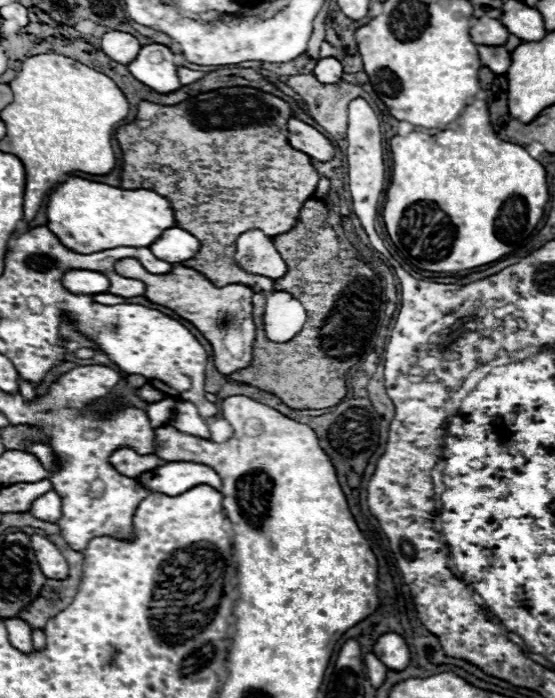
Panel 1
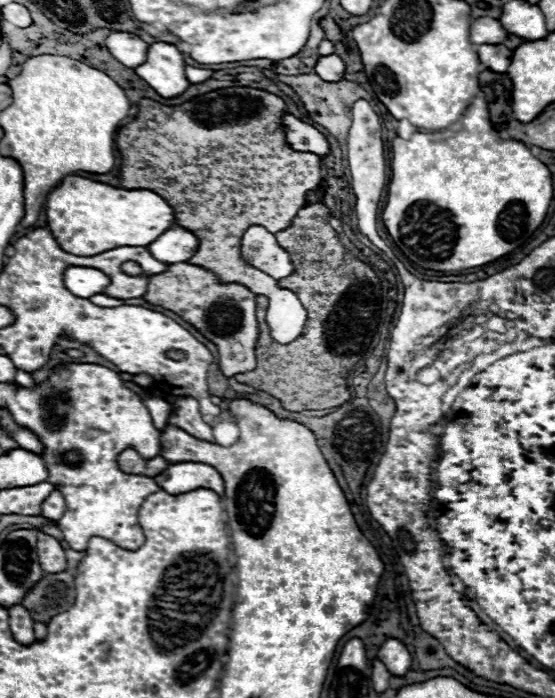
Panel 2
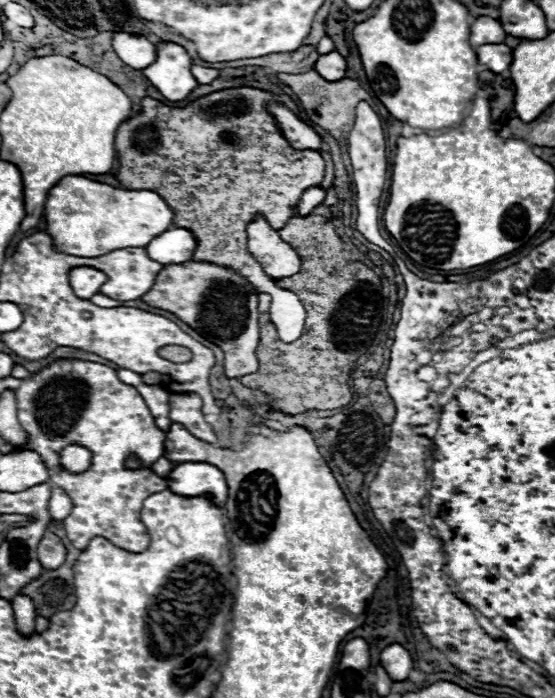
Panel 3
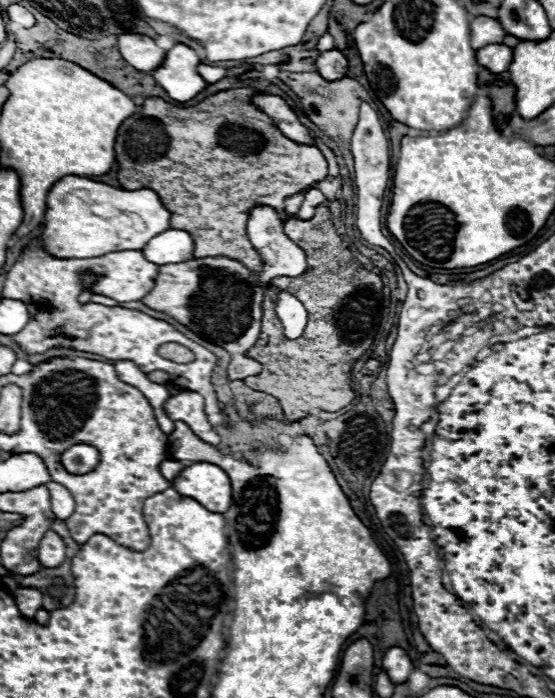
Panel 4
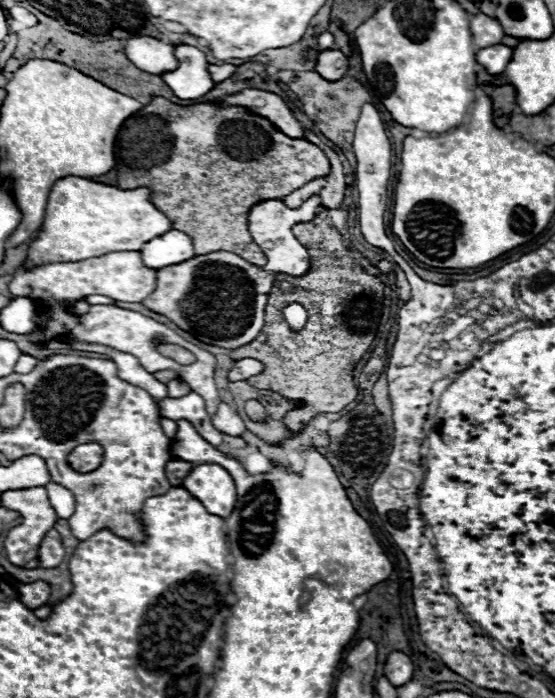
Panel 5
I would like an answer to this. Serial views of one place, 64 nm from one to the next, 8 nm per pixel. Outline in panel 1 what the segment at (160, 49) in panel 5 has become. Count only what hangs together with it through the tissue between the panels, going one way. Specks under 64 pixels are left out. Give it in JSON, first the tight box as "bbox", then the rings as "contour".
{"bbox":[102,30,142,66],"contour":[[[110,30],[102,36],[102,50],[116,62],[128,66],[136,54],[140,52],[142,44],[138,42],[138,38],[134,38],[132,34],[126,32],[118,32],[118,30]]]}

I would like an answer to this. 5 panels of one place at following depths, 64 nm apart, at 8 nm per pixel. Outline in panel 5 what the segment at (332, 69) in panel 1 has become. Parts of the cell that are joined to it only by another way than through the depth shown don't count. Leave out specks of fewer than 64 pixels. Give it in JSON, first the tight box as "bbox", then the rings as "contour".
{"bbox":[314,50,348,82],"contour":[[[324,50],[314,68],[322,78],[336,82],[348,72],[348,58],[340,50]]]}

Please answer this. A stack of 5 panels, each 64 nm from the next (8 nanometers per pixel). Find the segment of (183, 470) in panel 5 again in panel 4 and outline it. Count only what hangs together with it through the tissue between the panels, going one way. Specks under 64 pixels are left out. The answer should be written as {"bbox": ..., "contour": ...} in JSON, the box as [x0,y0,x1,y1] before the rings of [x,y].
{"bbox":[160,460,186,482],"contour":[[[164,460],[164,462],[160,464],[160,470],[162,470],[162,474],[164,474],[164,478],[166,478],[168,482],[174,482],[174,478],[184,470],[184,466],[186,466],[186,464],[182,464],[182,462],[178,462],[178,460]]]}

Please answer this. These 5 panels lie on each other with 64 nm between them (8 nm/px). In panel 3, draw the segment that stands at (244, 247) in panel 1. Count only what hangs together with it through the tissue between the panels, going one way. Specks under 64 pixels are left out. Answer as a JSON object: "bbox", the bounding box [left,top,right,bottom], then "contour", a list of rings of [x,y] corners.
{"bbox":[246,214,302,280],"contour":[[[256,214],[246,232],[250,254],[256,254],[256,260],[269,277],[278,280],[300,272],[302,260],[298,252],[280,238],[278,230],[270,226],[264,214]]]}

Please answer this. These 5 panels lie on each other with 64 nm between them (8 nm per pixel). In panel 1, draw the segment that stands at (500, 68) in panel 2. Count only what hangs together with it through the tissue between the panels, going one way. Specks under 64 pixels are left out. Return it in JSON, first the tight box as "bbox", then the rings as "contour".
{"bbox":[478,46,510,74],"contour":[[[478,46],[480,60],[494,74],[504,74],[510,66],[510,52],[504,46]]]}

